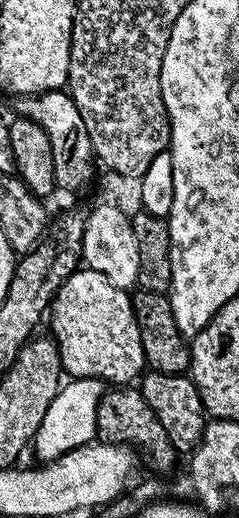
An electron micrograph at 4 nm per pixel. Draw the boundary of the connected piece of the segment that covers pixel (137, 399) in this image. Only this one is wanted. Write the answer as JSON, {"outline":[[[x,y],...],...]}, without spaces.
{"outline":[[[114,386],[106,390],[98,404],[96,428],[97,439],[101,443],[142,448],[143,454],[150,459],[151,466],[155,468],[155,473],[166,472],[174,464],[176,453],[172,442],[168,434],[164,434],[164,426],[160,426],[160,418],[152,414],[152,406],[148,406],[148,402],[137,387]]]}

